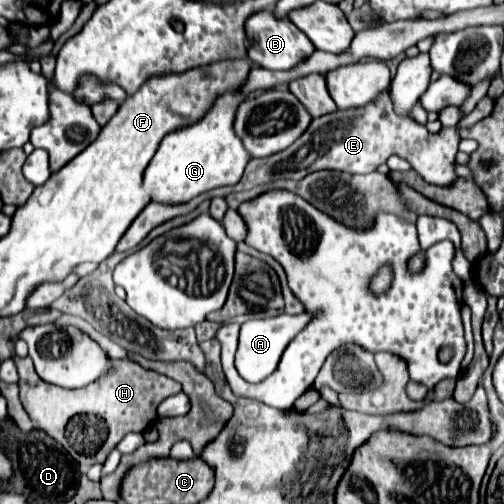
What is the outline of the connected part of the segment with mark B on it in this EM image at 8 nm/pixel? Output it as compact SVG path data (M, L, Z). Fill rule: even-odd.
M258 12L252 14L246 22L246 36L250 38L250 50L248 50L248 58L268 70L292 70L296 66L300 66L308 56L314 54L314 46L312 42L308 42L308 38L304 38L304 34L300 34L300 30L296 30L296 26L292 26L292 22L286 20L276 20L270 12Z

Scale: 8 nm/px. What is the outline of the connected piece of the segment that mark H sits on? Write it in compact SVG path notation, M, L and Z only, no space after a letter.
M14 356L14 362L20 374L20 382L18 382L20 400L26 412L40 426L40 430L44 430L48 436L60 442L64 450L68 450L68 454L72 454L72 458L82 466L92 466L90 464L92 458L96 464L98 462L104 464L108 454L116 448L116 444L126 434L146 432L146 428L152 426L154 420L158 420L158 414L156 414L158 404L164 398L174 396L182 390L182 386L172 378L146 370L136 362L126 362L126 360L124 362L114 360L116 370L108 378L102 378L100 382L80 390L66 390L40 380L38 374L34 372L30 358Z

